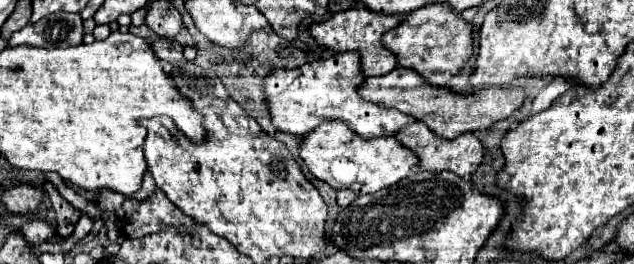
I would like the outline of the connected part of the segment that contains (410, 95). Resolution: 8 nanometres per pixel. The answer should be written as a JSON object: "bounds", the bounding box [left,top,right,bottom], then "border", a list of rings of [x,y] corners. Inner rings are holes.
{"bounds":[359,65,525,139],"border":[[[397,65],[387,75],[367,77],[359,93],[367,101],[373,101],[385,107],[395,107],[407,115],[417,117],[419,121],[427,123],[437,135],[447,139],[455,139],[467,131],[479,131],[479,129],[491,127],[497,121],[521,109],[525,101],[525,93],[521,87],[511,87],[511,89],[493,87],[493,89],[473,89],[469,93],[457,93],[447,87],[435,87],[425,83],[425,79],[419,73],[415,73],[413,69],[405,69],[401,65]]]}

